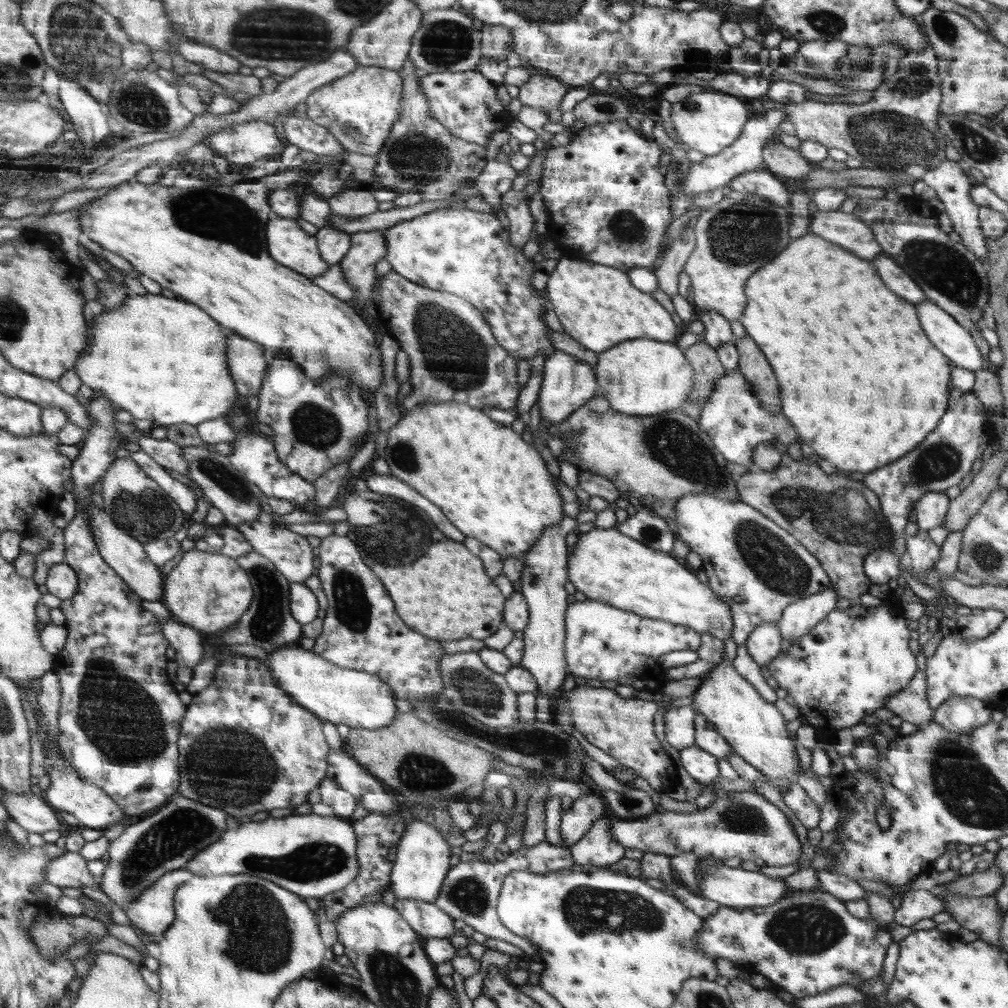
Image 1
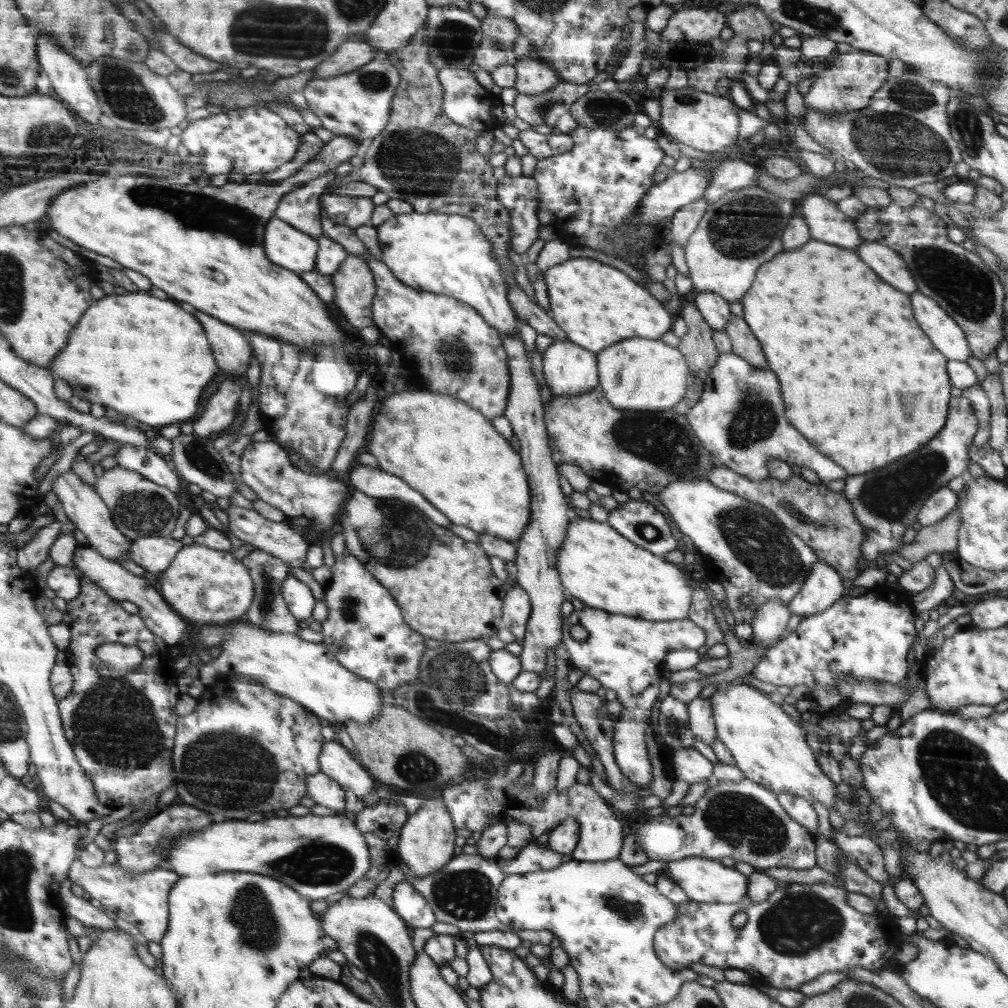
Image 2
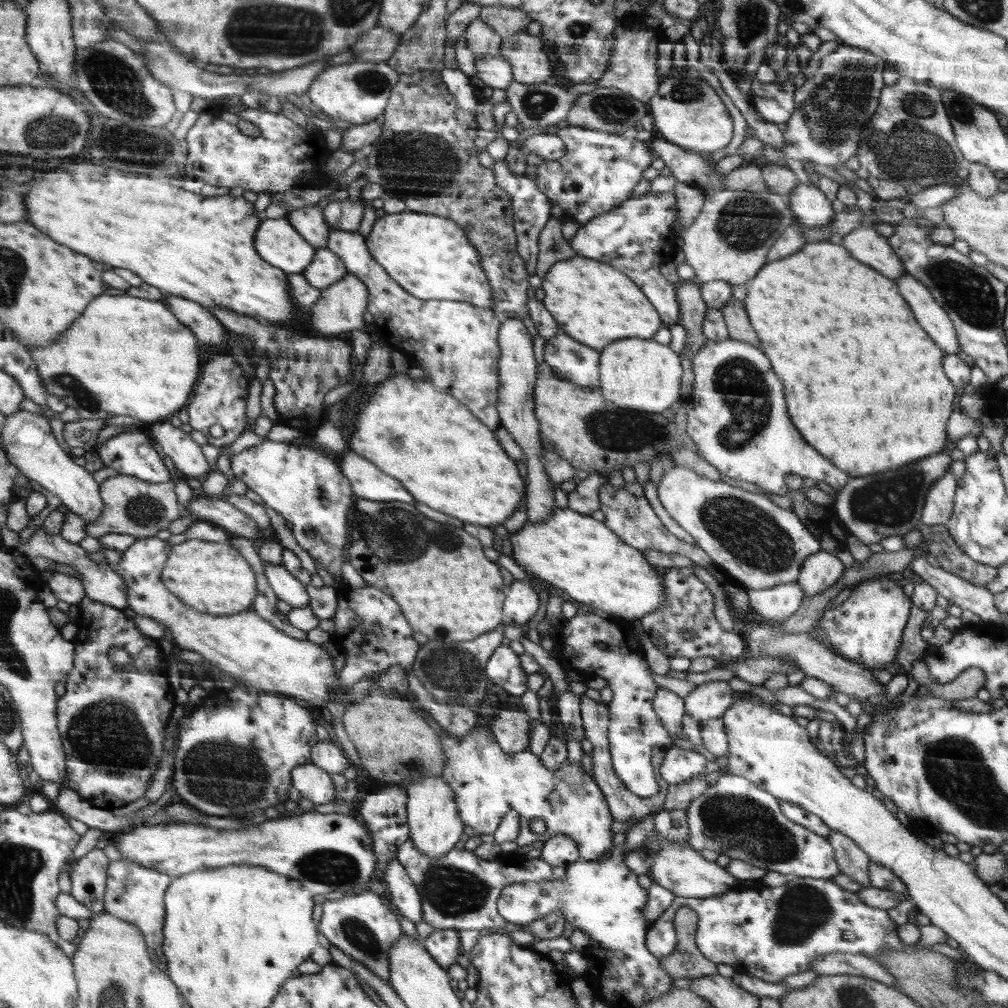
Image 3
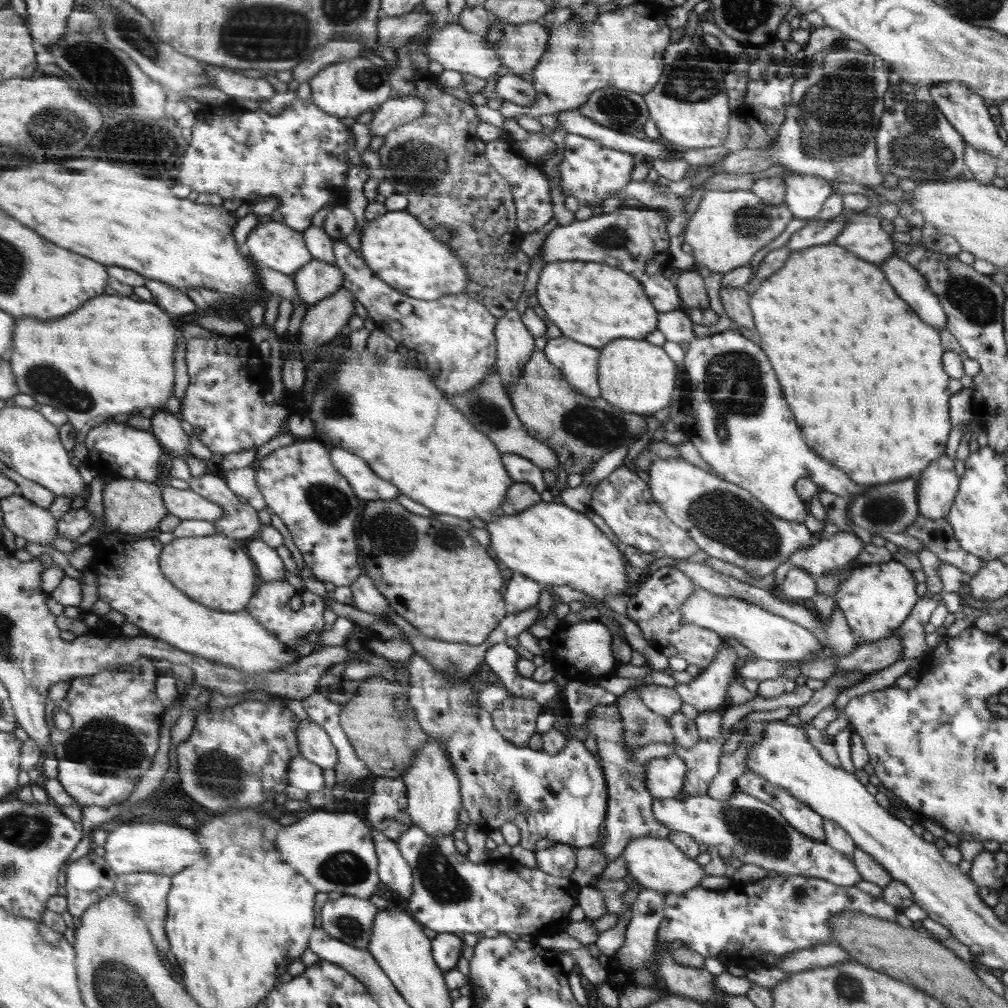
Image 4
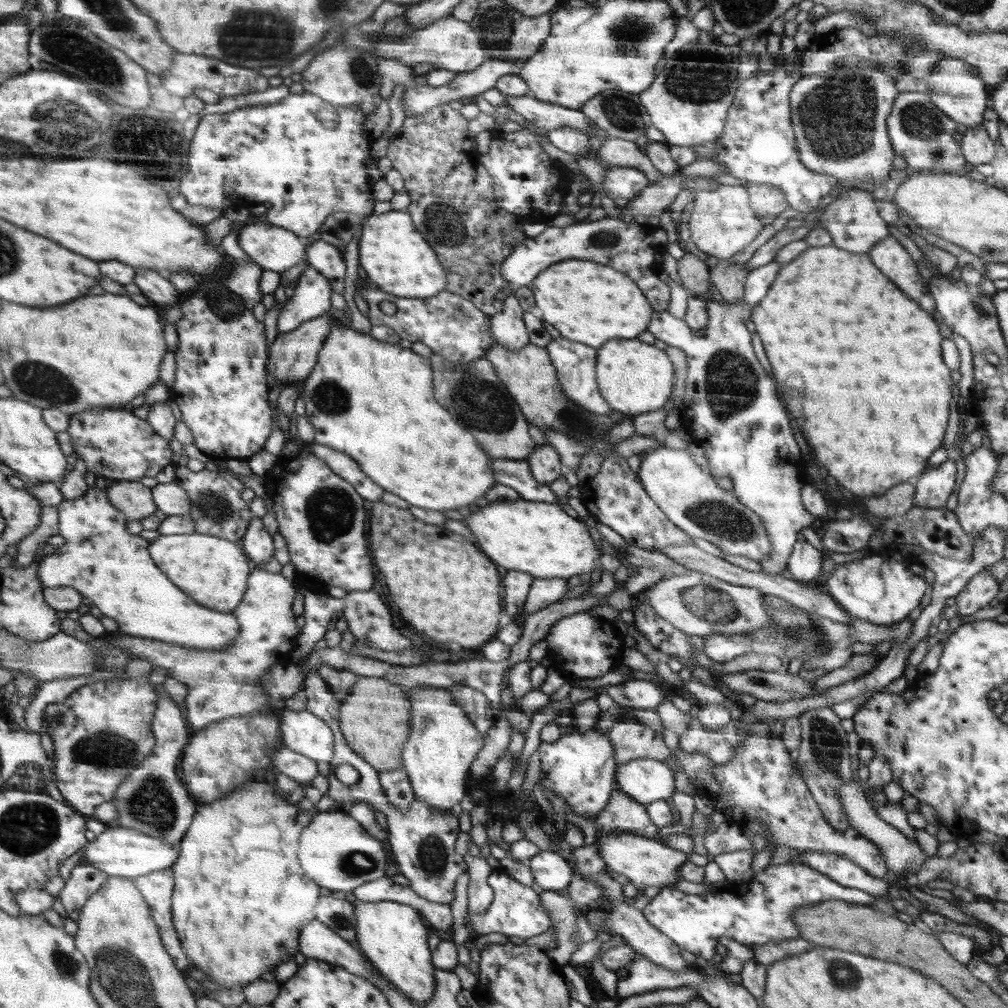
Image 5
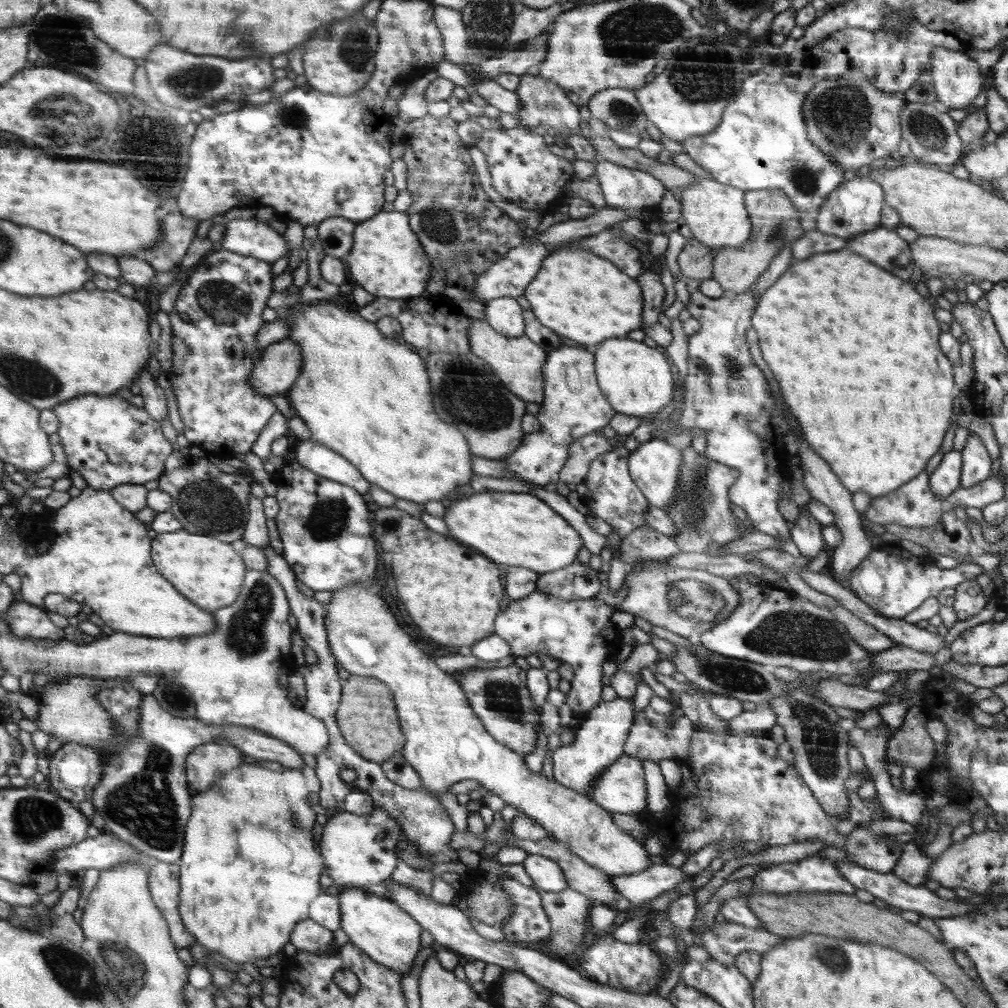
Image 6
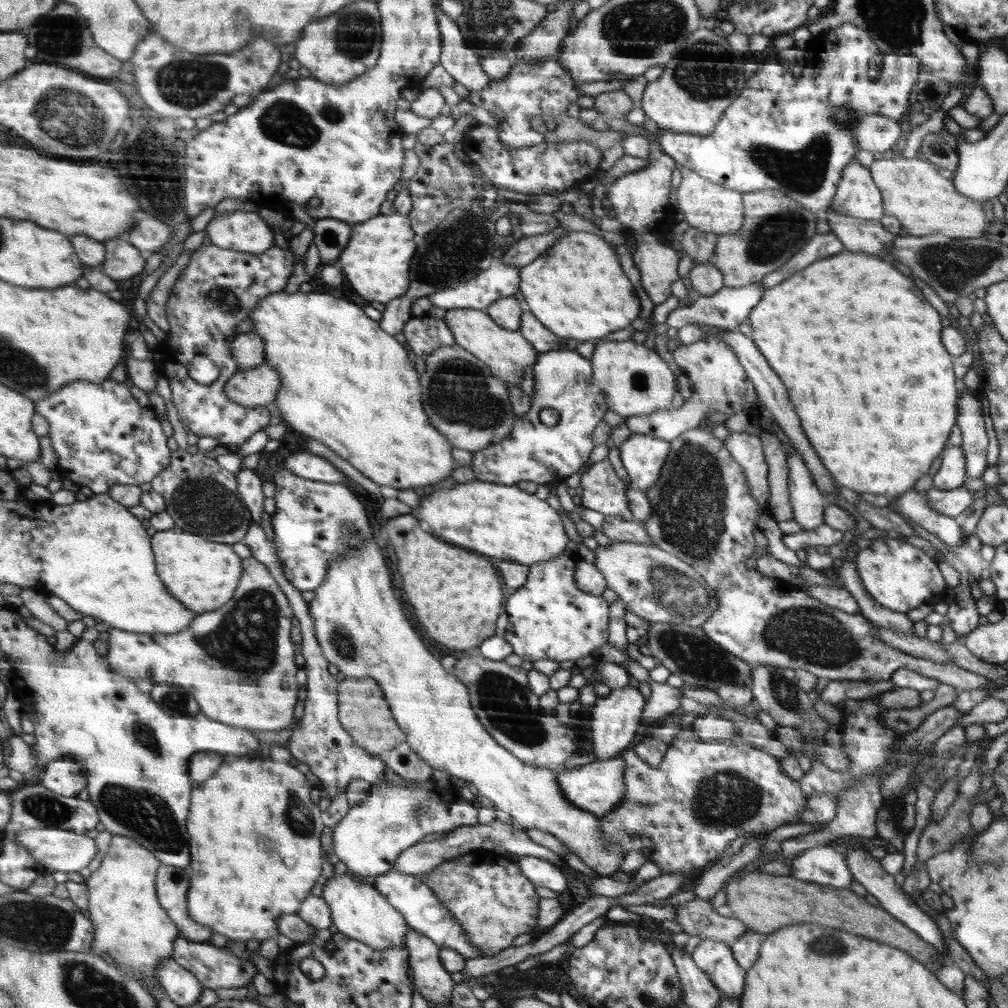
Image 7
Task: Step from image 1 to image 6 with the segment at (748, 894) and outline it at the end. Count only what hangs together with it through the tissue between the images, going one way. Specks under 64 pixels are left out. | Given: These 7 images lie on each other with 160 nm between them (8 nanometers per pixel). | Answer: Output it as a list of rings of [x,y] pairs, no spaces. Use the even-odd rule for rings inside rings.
[[[354,583],[332,591],[332,596],[324,608],[331,653],[351,675],[376,678],[392,690],[405,735],[401,753],[417,769],[427,792],[447,792],[453,784],[474,779],[481,782],[483,792],[490,791],[518,808],[546,833],[552,833],[552,838],[561,840],[609,877],[638,874],[652,865],[644,843],[614,824],[612,813],[557,780],[530,772],[524,757],[503,746],[485,729],[461,684],[434,666],[431,658],[402,632],[378,596],[378,586]]]

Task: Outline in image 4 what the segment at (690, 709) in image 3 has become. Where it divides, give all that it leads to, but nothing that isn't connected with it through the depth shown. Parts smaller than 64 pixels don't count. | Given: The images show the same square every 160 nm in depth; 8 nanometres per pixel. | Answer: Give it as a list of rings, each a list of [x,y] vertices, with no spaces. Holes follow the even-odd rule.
[[[723,640],[714,660],[691,682],[675,686],[676,694],[700,713],[724,706],[728,686],[733,679],[738,679],[734,671],[736,660],[736,650]]]

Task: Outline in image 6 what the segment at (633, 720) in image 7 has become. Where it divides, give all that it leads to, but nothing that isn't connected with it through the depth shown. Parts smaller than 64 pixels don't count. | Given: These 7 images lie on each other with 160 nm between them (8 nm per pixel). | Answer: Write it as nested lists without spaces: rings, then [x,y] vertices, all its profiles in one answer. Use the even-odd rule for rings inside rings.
[[[617,696],[610,702],[600,701],[582,718],[581,727],[570,744],[562,744],[552,752],[554,779],[583,795],[589,794],[595,780],[624,755],[624,742],[634,720],[632,698]]]

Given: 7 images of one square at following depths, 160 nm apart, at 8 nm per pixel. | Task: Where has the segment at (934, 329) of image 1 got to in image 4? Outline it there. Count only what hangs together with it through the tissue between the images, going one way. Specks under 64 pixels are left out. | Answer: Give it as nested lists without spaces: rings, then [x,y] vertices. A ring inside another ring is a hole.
[[[896,252],[885,260],[886,276],[890,276],[890,284],[902,292],[902,300],[906,300],[926,324],[933,325],[937,330],[947,326],[948,316],[940,298],[929,286],[928,281],[908,261],[902,260]]]

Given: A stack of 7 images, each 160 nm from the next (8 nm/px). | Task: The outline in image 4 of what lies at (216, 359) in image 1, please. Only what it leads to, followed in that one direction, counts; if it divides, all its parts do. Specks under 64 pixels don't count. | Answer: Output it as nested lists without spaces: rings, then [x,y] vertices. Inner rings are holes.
[[[118,293],[94,298],[86,308],[66,318],[40,320],[27,316],[18,319],[15,341],[6,359],[13,364],[21,392],[30,394],[40,406],[52,405],[68,413],[78,431],[78,444],[72,450],[74,456],[83,463],[90,463],[86,440],[93,428],[125,412],[152,407],[154,411],[164,410],[174,390],[174,348],[176,326],[162,308]]]

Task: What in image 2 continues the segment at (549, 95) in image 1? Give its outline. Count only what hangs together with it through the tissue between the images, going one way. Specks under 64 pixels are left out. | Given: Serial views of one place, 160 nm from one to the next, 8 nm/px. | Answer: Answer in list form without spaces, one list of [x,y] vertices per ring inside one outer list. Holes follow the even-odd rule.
[[[532,56],[511,61],[516,72],[515,86],[513,87],[521,94],[540,95],[542,92],[550,91],[558,85],[556,72],[549,65],[541,64]]]

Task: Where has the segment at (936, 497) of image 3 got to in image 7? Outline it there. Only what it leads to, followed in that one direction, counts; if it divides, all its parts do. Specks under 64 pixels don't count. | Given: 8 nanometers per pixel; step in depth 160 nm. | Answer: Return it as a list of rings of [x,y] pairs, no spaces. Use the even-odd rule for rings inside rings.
[[[947,446],[942,452],[942,464],[933,476],[933,487],[952,490],[962,487],[968,476],[968,462],[961,446]]]

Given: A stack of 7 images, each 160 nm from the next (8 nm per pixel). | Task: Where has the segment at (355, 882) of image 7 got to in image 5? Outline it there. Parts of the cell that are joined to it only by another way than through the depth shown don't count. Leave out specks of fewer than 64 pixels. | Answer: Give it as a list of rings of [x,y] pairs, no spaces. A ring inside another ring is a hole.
[[[356,899],[352,904],[358,920],[357,942],[362,952],[405,996],[424,1006],[435,994],[435,972],[426,926],[419,910],[391,900],[364,902]]]

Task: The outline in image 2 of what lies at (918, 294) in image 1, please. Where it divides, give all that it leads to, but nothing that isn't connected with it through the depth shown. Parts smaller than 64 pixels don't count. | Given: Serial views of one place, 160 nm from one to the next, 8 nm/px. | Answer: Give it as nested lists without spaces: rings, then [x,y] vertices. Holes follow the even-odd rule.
[[[863,239],[861,246],[855,250],[862,252],[862,260],[866,260],[870,268],[874,268],[878,276],[882,276],[882,280],[894,284],[894,288],[898,288],[900,292],[912,294],[917,291],[916,278],[909,271],[900,253],[889,245]]]

